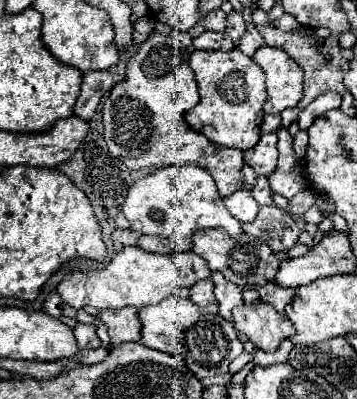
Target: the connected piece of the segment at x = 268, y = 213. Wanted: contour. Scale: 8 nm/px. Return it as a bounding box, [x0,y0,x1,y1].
[242,206,300,252]

